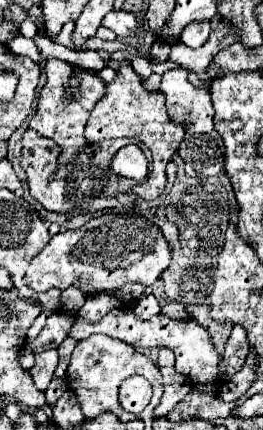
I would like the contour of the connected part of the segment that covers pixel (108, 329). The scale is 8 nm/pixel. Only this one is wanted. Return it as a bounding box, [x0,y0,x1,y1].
[68,307,218,383]

